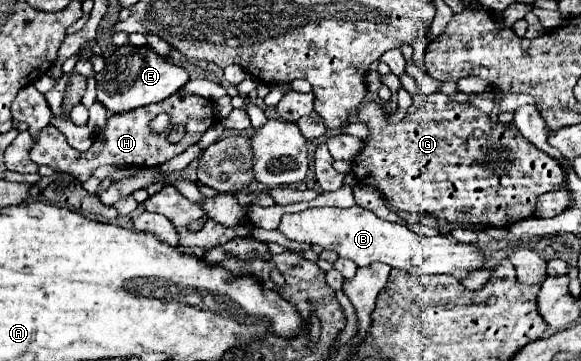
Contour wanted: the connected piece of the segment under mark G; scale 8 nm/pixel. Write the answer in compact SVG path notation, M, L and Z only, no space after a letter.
M445 93L427 95L417 113L399 123L389 123L389 113L375 101L363 103L355 119L369 127L369 137L353 159L353 175L359 185L369 185L383 193L397 211L431 213L433 217L459 225L505 227L535 215L537 199L543 193L563 189L563 165L547 153L535 149L517 129L515 123L503 125L469 103L459 103Z

